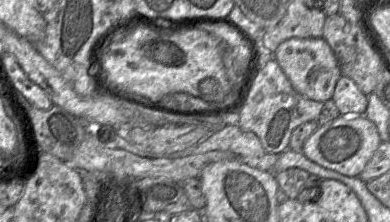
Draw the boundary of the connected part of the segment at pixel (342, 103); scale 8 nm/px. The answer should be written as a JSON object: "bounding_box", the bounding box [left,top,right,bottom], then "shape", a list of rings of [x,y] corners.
{"bounding_box":[332,75,368,116],"shape":[[[342,75],[336,83],[332,100],[341,116],[365,116],[368,97],[346,76]]]}

